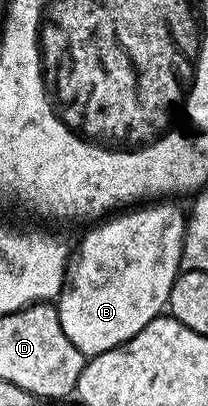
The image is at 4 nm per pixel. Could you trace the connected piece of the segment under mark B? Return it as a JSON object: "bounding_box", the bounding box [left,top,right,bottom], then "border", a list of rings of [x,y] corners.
{"bounding_box":[54,201,186,356],"border":[[[152,201],[147,205],[136,205],[131,209],[124,209],[119,213],[109,214],[107,217],[99,220],[95,225],[89,226],[87,228],[89,231],[81,237],[80,244],[74,247],[74,250],[71,252],[64,276],[64,288],[60,291],[60,297],[55,300],[54,306],[58,317],[62,321],[62,333],[66,333],[66,337],[70,337],[70,341],[84,356],[101,355],[118,345],[122,345],[126,341],[130,341],[130,337],[134,337],[142,329],[146,329],[146,325],[150,325],[150,321],[161,318],[162,312],[167,308],[170,289],[174,285],[176,276],[181,272],[180,258],[184,249],[183,237],[186,222],[185,212],[180,212],[172,203],[175,202]]]}

